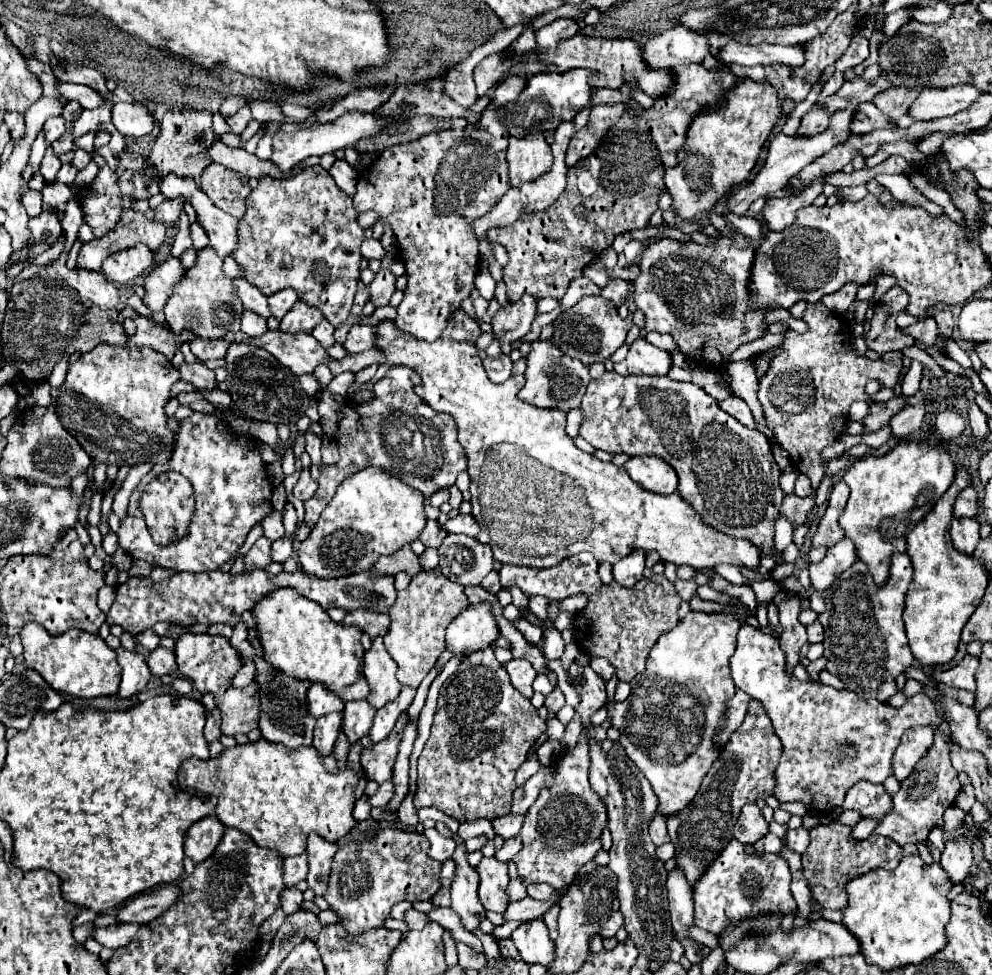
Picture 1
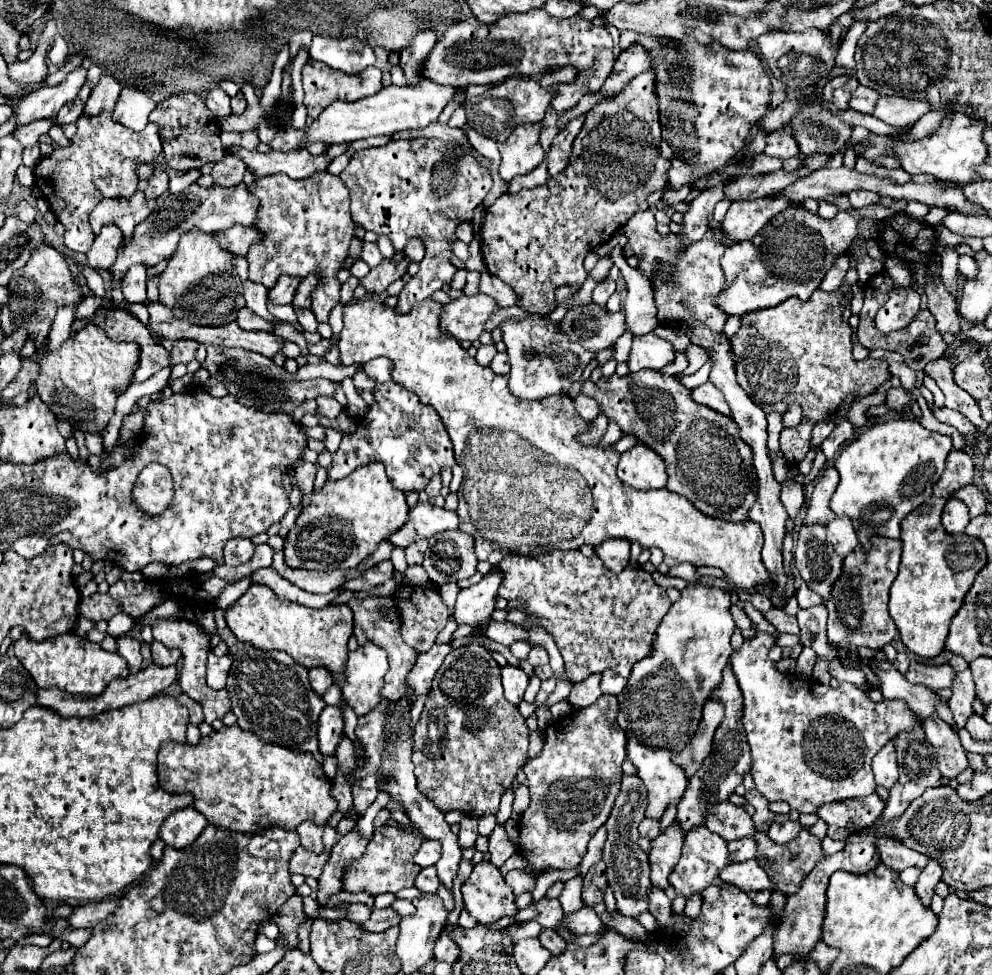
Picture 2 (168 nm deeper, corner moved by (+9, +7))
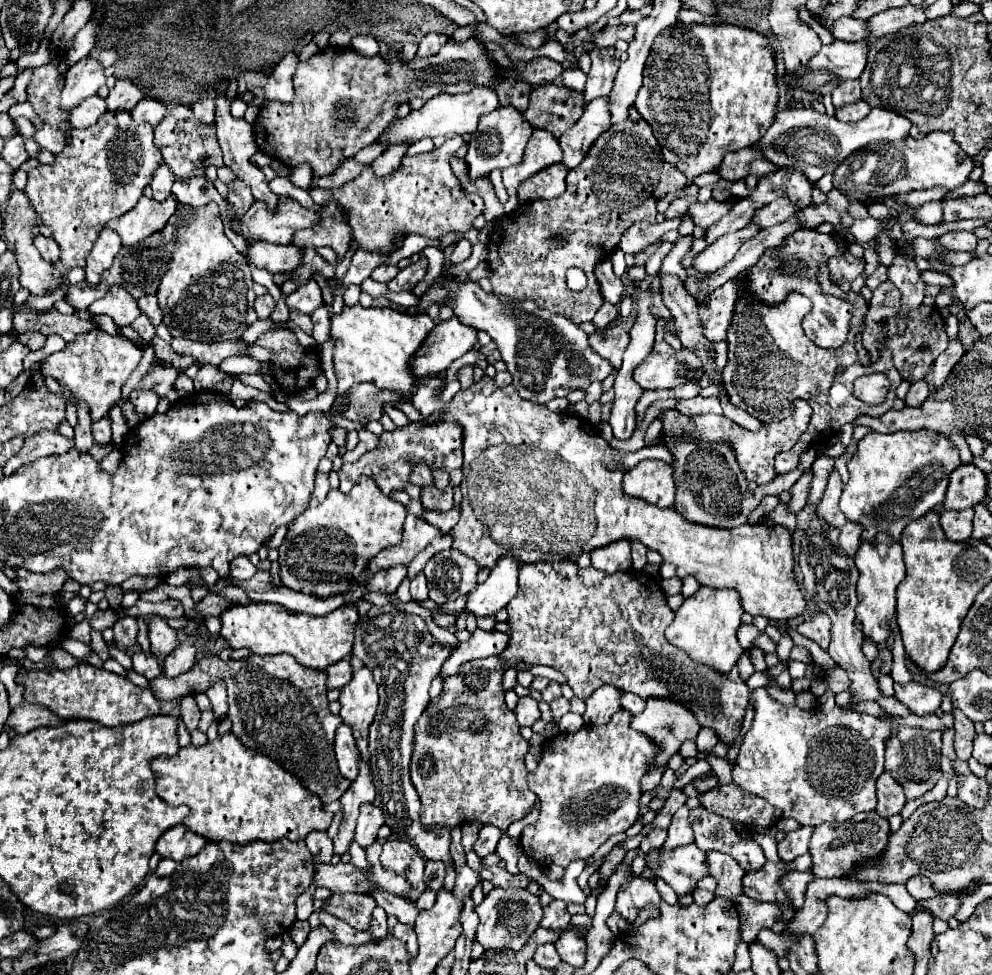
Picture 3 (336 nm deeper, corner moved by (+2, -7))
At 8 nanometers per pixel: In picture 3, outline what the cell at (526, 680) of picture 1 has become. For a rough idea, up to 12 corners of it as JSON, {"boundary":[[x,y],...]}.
{"boundary":[[520,698],[516,718],[520,726],[532,728],[540,718],[534,698]]}

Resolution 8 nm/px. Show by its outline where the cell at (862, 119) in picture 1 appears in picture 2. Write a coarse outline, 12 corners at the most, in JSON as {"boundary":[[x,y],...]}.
{"boundary":[[855,78],[833,92],[833,104],[839,110],[849,110],[855,86]]}

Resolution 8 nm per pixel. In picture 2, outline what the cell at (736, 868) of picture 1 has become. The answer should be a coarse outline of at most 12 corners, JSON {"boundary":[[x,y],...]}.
{"boundary":[[707,828],[685,836],[669,876],[677,896],[703,894],[731,864],[727,842]]}

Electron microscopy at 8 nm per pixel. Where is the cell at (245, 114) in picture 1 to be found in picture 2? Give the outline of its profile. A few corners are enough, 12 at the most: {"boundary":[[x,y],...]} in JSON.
{"boundary":[[221,88],[211,90],[205,104],[217,118],[233,114],[231,98]]}

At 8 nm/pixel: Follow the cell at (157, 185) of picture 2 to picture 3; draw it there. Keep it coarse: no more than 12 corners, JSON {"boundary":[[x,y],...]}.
{"boundary":[[162,162],[152,176],[154,200],[164,202],[174,184],[172,170]]}

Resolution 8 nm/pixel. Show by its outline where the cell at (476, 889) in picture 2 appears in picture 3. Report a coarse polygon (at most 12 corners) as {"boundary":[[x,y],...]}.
{"boundary":[[492,888],[476,908],[484,950],[520,950],[542,920],[528,890]]}

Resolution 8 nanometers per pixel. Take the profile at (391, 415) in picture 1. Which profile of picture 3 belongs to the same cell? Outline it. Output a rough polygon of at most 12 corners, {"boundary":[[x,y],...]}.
{"boundary":[[410,422],[338,470],[340,490],[370,476],[404,490],[412,466],[462,466],[462,426]]}

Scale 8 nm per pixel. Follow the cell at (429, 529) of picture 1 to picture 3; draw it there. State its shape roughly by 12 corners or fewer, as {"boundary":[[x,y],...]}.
{"boundary":[[424,574],[410,582],[410,594],[416,602],[428,600]]}

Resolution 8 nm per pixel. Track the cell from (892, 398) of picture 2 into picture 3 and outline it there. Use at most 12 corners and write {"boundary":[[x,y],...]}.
{"boundary":[[928,380],[914,382],[906,406],[920,406],[930,394]]}

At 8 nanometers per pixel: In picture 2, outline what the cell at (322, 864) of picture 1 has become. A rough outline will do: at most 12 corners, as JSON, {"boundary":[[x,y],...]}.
{"boundary":[[313,822],[297,826],[301,846],[321,854],[323,828]]}

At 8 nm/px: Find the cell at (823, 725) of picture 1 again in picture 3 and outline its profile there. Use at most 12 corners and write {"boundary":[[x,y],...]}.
{"boundary":[[840,706],[756,714],[736,786],[802,826],[876,808],[896,724]]}

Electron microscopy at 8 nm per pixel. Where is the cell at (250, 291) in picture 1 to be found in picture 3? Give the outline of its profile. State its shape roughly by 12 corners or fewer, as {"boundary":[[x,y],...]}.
{"boundary":[[270,294],[258,296],[254,308],[258,318],[268,318],[276,308]]}

